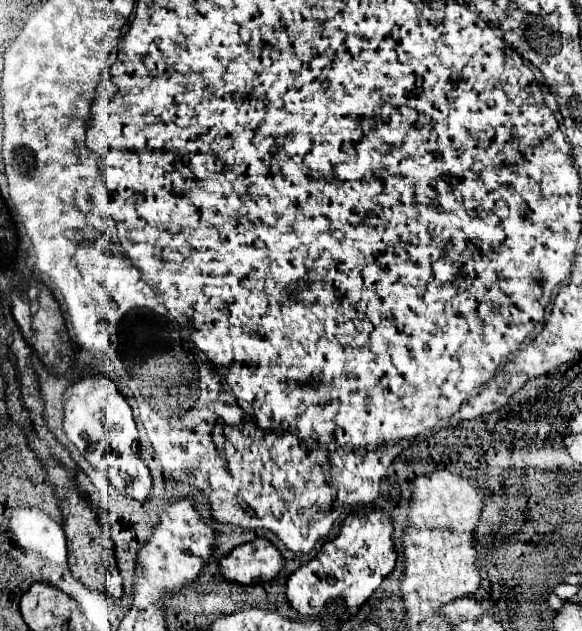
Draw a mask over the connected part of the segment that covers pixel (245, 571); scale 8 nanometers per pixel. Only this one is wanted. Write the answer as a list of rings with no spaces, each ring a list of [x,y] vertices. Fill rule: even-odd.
[[[254,539],[238,545],[220,561],[222,577],[242,585],[272,581],[286,565],[282,553],[268,539]]]

